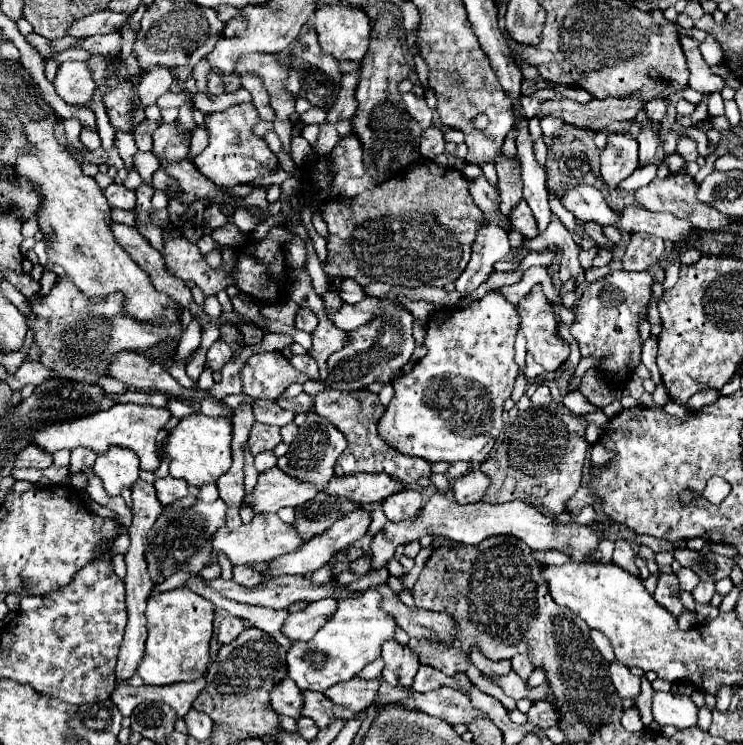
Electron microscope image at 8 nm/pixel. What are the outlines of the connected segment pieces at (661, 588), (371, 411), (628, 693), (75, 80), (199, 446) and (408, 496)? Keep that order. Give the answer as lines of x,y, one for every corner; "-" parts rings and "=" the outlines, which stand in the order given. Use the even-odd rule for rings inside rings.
660,574
658,578
658,586
654,592
654,600
660,606
666,606
666,610
670,610
674,616
680,616
680,612
684,610
682,602
678,600
678,578
676,574
=
324,390
316,394
316,404
314,410
330,420
348,440
348,448
342,452
342,456
336,462
336,474
390,474
394,478
398,478
400,482
412,484
416,482
422,474
430,476
434,486
442,493
446,494
450,488
450,482
446,478
446,474
432,474
430,470
430,462
422,460
422,458
406,458
404,454
398,454
398,450
386,446
386,444
378,444
380,436
376,430
376,424
380,420
380,416
384,414
384,406
378,400
378,394
370,392
370,390
350,390
350,392
338,392
338,390
=
614,660
614,662
610,664
610,678
612,678
614,688
616,688
616,692
618,692
618,696
620,696
622,700
630,698
632,702
636,702
636,698
640,696
640,678
634,676
634,674
628,670
628,666
624,666
622,662
=
64,62
58,68
58,76
54,80
58,96
72,106
84,108
94,98
96,85
92,72
86,68
86,62
=
194,412
180,420
180,424
168,434
162,454
170,460
170,476
182,478
188,484
202,486
218,480
232,466
232,420
228,416
208,418
=
404,488
384,500
384,514
388,520
398,522
402,518
412,518
422,508
422,494
412,488

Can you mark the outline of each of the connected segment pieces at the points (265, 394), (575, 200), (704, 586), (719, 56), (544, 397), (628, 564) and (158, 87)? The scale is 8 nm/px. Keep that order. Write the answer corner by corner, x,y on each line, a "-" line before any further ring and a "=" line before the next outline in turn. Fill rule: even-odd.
262,352
258,356
252,356
242,366
240,378
244,394
264,400
276,400
290,384
304,384
308,380
308,376
296,370
280,352
=
578,184
576,190
566,188
560,200
562,206
582,222
594,220
600,226
614,226
618,222
618,214
604,202
602,192
596,186
=
700,582
700,586
696,586
696,590
692,592
694,600
700,602
700,604
708,604
714,594
716,594
716,584
714,582
=
708,33
706,39
700,44
699,50
710,67
724,60
723,50
711,33
=
540,384
538,390
534,392
534,396
530,398
534,402
536,408
542,408
542,406
548,406
552,404
552,394
550,394
550,388
546,384
=
616,540
614,548
614,564
620,566
622,570
638,576
638,568
634,564
634,548
630,546
628,540
=
154,66
150,70
144,70
142,82
138,86
138,96
142,98
144,106
154,104
164,92
170,90
174,78
172,72
166,66

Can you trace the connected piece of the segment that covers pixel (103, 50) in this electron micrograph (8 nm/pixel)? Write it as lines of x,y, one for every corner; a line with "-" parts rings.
118,32
104,34
104,36
88,36
88,38
82,38
76,44
76,48
82,48
90,54
102,54
102,56
116,54
122,48
122,36

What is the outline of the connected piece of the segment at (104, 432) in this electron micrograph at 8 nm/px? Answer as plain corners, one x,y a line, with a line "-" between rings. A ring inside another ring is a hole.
116,404
106,412
90,414
90,418
78,418
74,422
62,422
58,426
46,426
34,434
34,444
48,450
50,454
56,450
74,450
78,446
92,448
96,454
106,452
106,446
122,446
130,448
140,458
140,470
154,472
160,464
156,434
164,428
164,424
172,418
170,410
154,408
154,406
138,406
138,404

